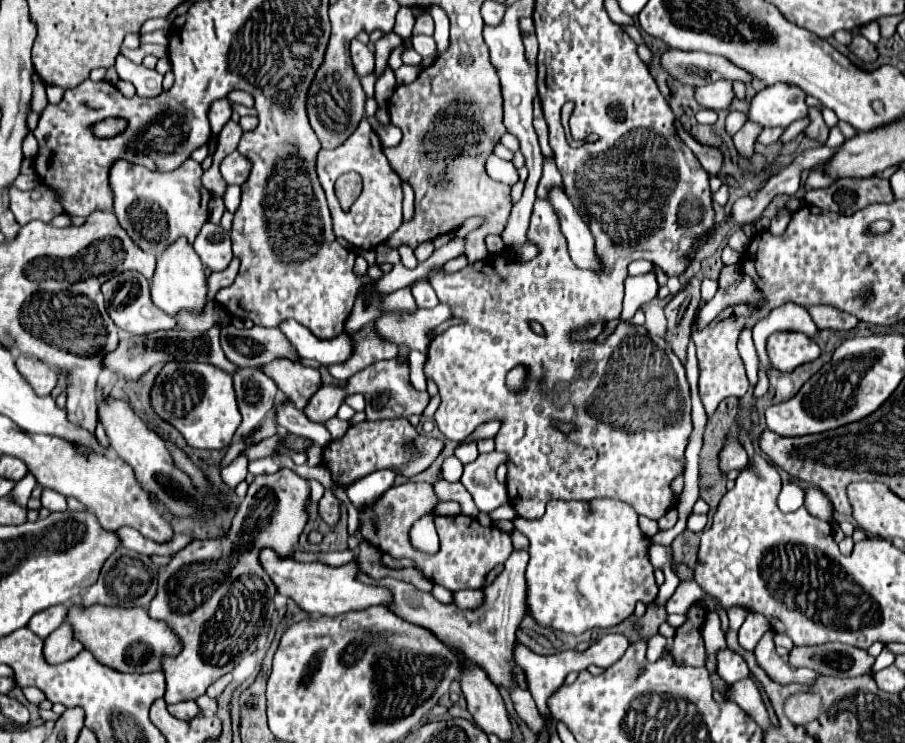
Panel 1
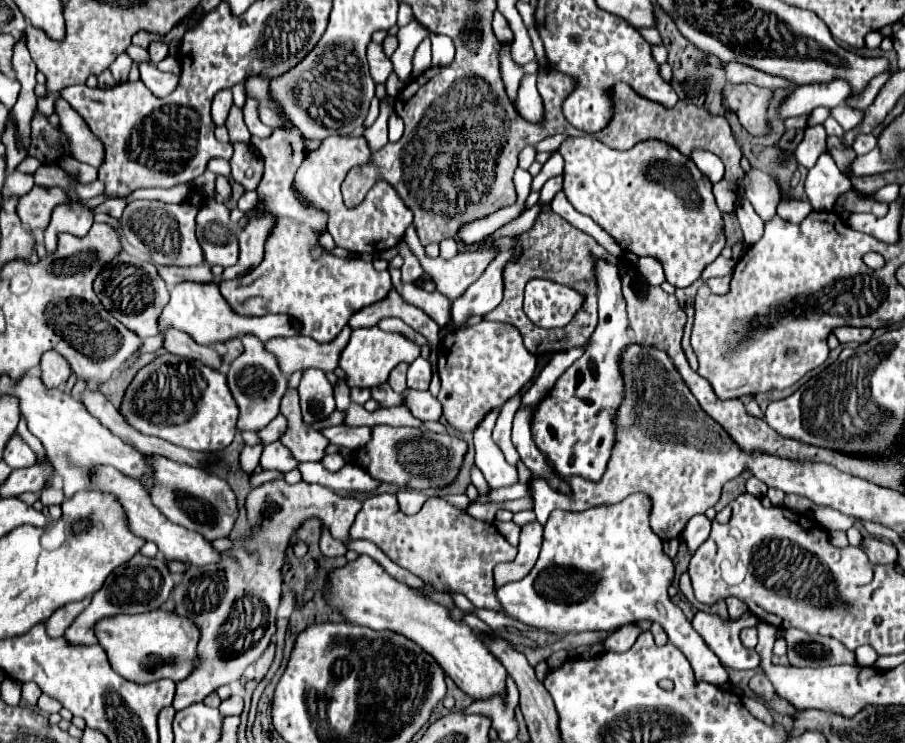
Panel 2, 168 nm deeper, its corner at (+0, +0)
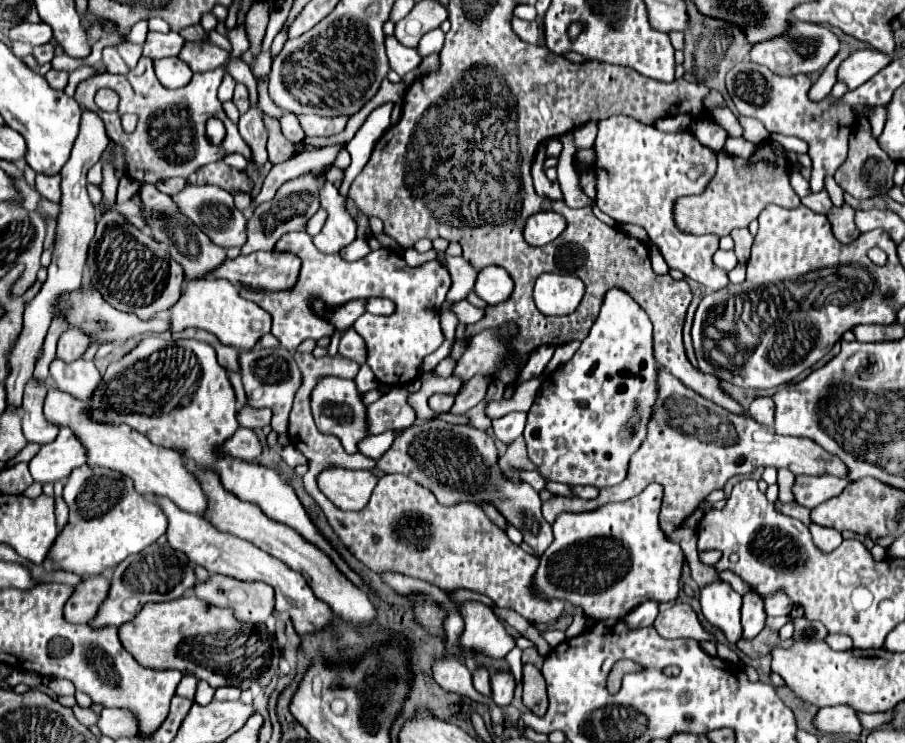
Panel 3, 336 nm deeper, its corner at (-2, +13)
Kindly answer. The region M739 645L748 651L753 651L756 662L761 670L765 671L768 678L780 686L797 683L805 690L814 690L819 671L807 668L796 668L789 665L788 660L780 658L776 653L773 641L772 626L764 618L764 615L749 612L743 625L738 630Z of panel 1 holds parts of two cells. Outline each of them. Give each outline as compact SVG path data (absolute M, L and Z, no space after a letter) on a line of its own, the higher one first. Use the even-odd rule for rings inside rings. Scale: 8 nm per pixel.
M749 612L743 625L738 630L739 645L748 651L753 651L756 644L763 639L763 635L772 631L772 626L764 618L764 615L756 612Z
M771 631L763 635L763 639L760 639L753 650L756 662L760 665L761 670L765 671L768 678L780 684L780 686L797 683L802 685L805 690L814 690L821 673L810 670L808 667L791 667L788 660L780 658L776 654L776 648L773 641L773 632Z

